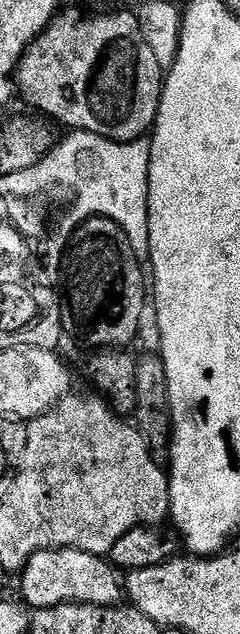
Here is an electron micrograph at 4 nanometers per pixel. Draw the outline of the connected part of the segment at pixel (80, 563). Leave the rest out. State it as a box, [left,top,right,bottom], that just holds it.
[20,549,124,610]

